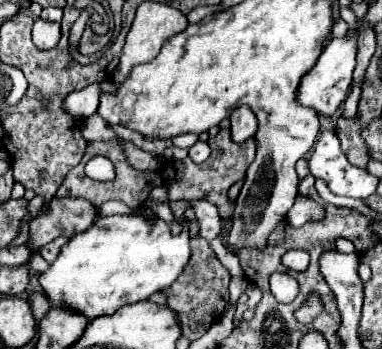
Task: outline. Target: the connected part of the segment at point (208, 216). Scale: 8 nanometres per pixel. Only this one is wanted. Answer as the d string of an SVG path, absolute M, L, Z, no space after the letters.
M191 201L193 211L197 215L199 227L201 227L201 235L211 241L219 235L221 231L221 217L219 217L219 209L209 203L209 201Z

